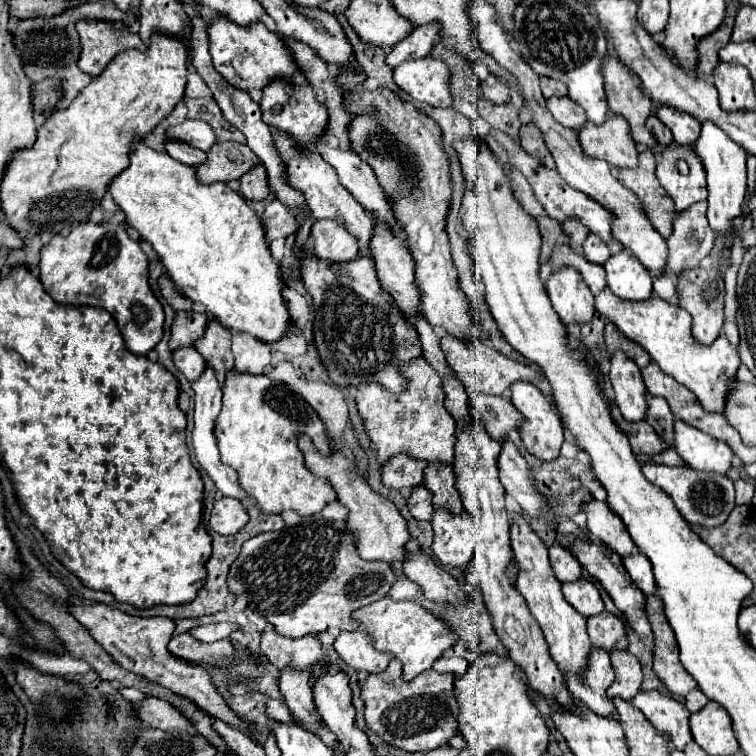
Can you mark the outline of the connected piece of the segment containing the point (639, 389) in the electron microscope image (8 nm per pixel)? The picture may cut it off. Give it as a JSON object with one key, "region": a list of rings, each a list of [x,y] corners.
{"region":[[[622,351],[614,353],[610,359],[610,383],[614,387],[614,401],[622,417],[630,423],[646,419],[646,385],[638,365],[630,361]]]}

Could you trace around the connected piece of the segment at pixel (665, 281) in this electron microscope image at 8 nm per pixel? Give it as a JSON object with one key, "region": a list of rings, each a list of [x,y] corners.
{"region":[[[662,271],[658,275],[652,275],[654,279],[654,293],[660,297],[660,299],[666,299],[666,301],[674,301],[676,299],[676,287],[674,287],[674,277],[668,273],[668,271]]]}

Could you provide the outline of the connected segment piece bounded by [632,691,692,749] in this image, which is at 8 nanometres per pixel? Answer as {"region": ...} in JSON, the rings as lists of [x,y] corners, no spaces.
{"region":[[[640,691],[632,699],[632,705],[646,715],[658,733],[670,739],[672,747],[684,749],[692,741],[688,725],[690,711],[678,699],[660,691]]]}

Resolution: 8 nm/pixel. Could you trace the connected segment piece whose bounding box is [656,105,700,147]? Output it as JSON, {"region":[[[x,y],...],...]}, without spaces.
{"region":[[[662,105],[656,111],[656,115],[662,119],[662,123],[666,127],[670,127],[670,131],[674,135],[674,141],[678,145],[690,147],[700,137],[700,121],[696,121],[692,115],[680,113],[680,111],[676,111],[672,107],[666,107],[666,105]]]}

